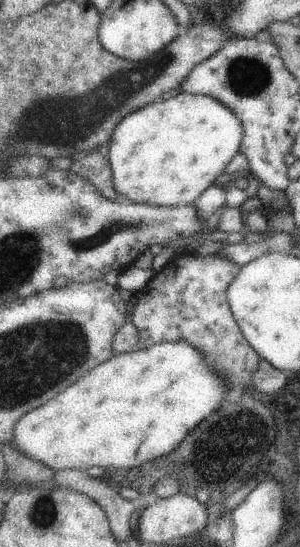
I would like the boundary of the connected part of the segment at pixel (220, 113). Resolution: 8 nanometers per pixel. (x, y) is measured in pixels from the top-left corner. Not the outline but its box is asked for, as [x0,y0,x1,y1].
[109,87,246,207]

